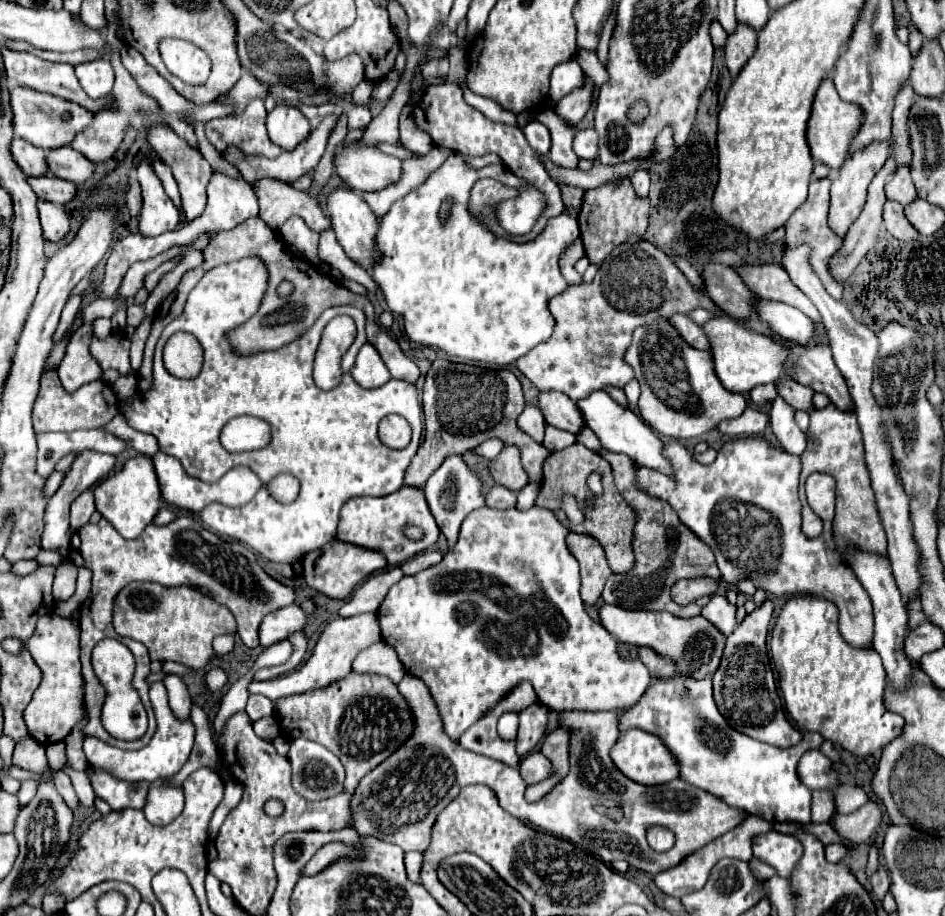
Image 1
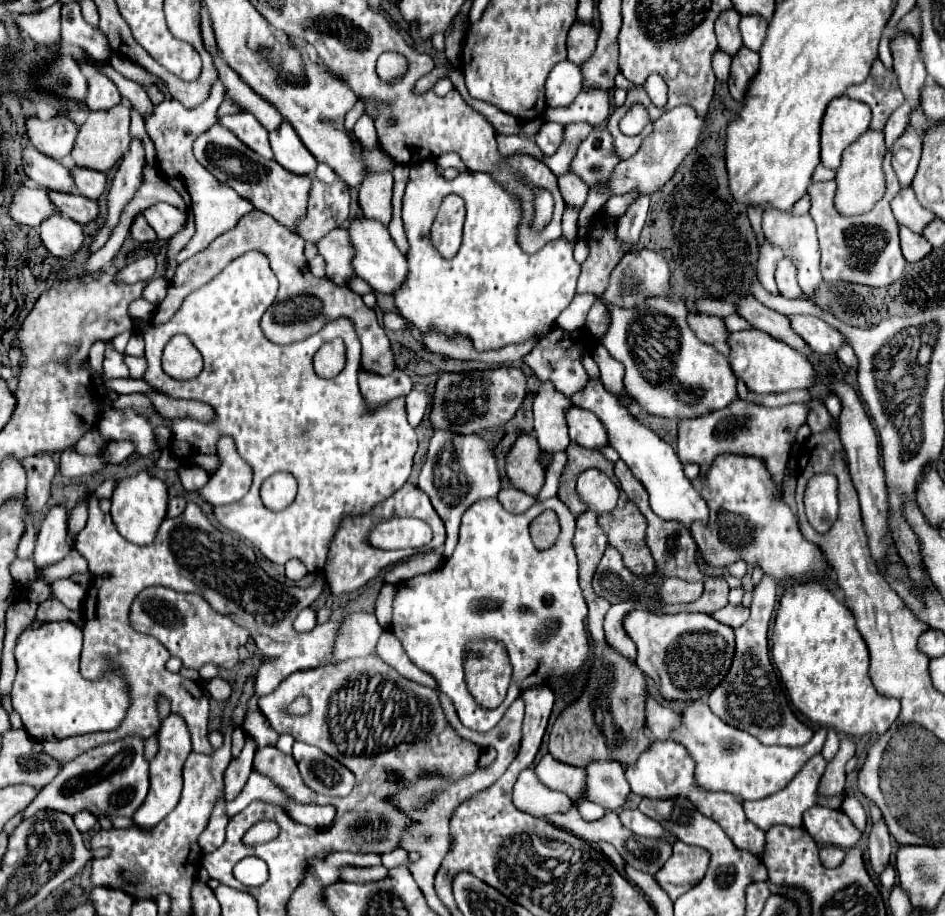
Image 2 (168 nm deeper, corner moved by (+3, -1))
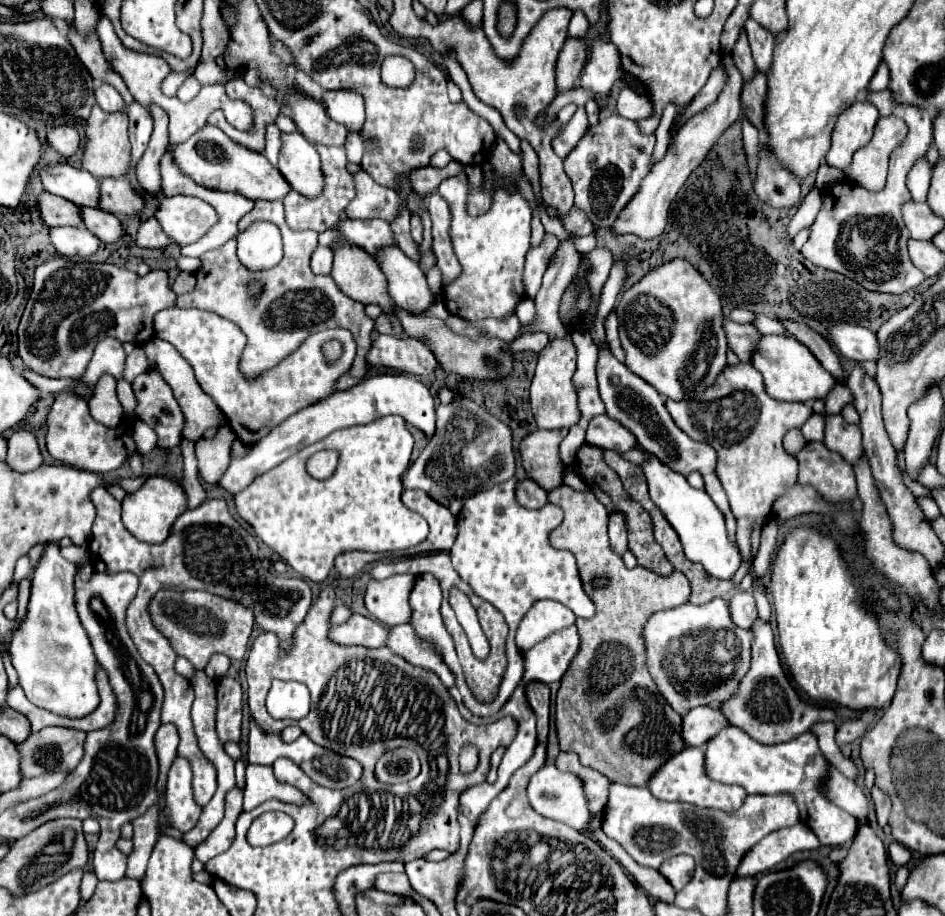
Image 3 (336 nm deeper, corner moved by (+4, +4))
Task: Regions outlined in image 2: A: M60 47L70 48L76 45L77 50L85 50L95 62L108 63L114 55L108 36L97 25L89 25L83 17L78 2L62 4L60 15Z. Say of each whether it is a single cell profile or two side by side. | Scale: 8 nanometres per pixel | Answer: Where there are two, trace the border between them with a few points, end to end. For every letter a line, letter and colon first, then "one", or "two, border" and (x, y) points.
A: one

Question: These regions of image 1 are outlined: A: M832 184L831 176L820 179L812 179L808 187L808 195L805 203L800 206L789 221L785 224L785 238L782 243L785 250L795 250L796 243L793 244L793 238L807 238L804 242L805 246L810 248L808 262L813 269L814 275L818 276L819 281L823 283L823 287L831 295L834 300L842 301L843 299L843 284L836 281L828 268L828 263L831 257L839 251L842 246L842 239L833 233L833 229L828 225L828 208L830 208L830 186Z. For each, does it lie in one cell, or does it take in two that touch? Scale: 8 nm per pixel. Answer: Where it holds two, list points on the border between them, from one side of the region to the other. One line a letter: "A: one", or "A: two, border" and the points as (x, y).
A: one

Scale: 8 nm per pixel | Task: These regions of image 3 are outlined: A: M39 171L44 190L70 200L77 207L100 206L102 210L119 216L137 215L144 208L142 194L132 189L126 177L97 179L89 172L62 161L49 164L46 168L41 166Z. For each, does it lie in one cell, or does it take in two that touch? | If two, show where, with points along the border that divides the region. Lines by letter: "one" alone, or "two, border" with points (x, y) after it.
A: two, border (99, 179), (99, 192), (98, 205)

